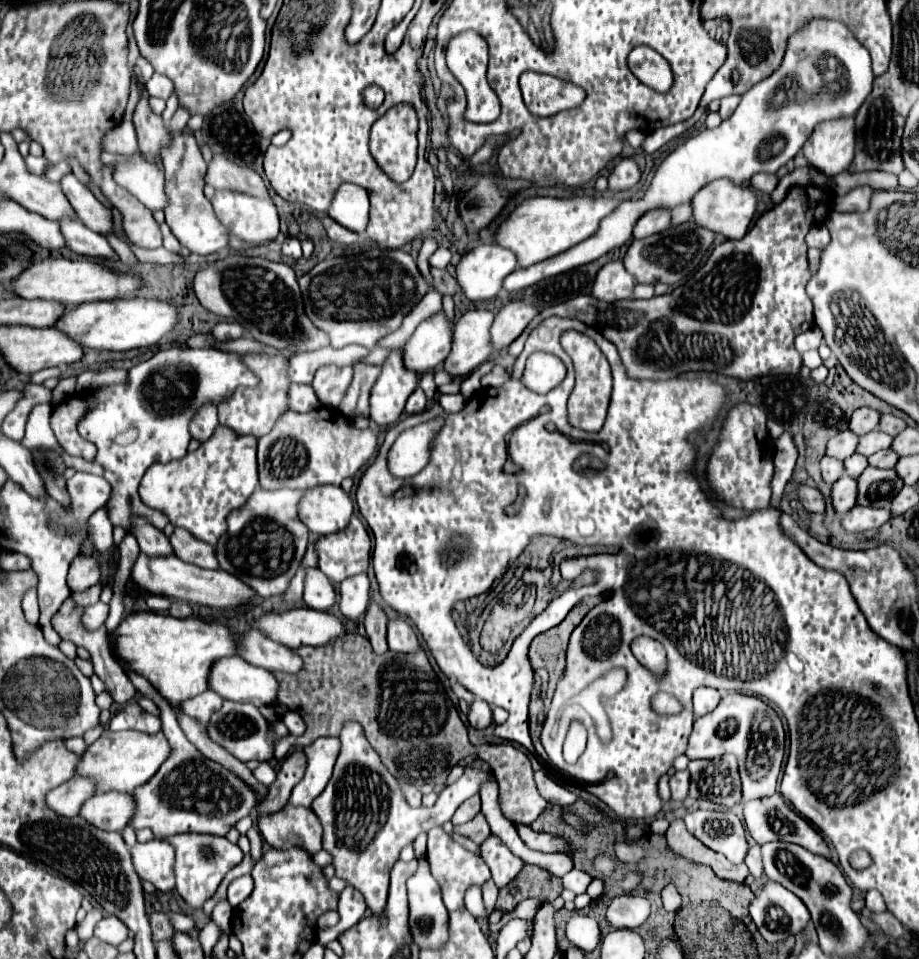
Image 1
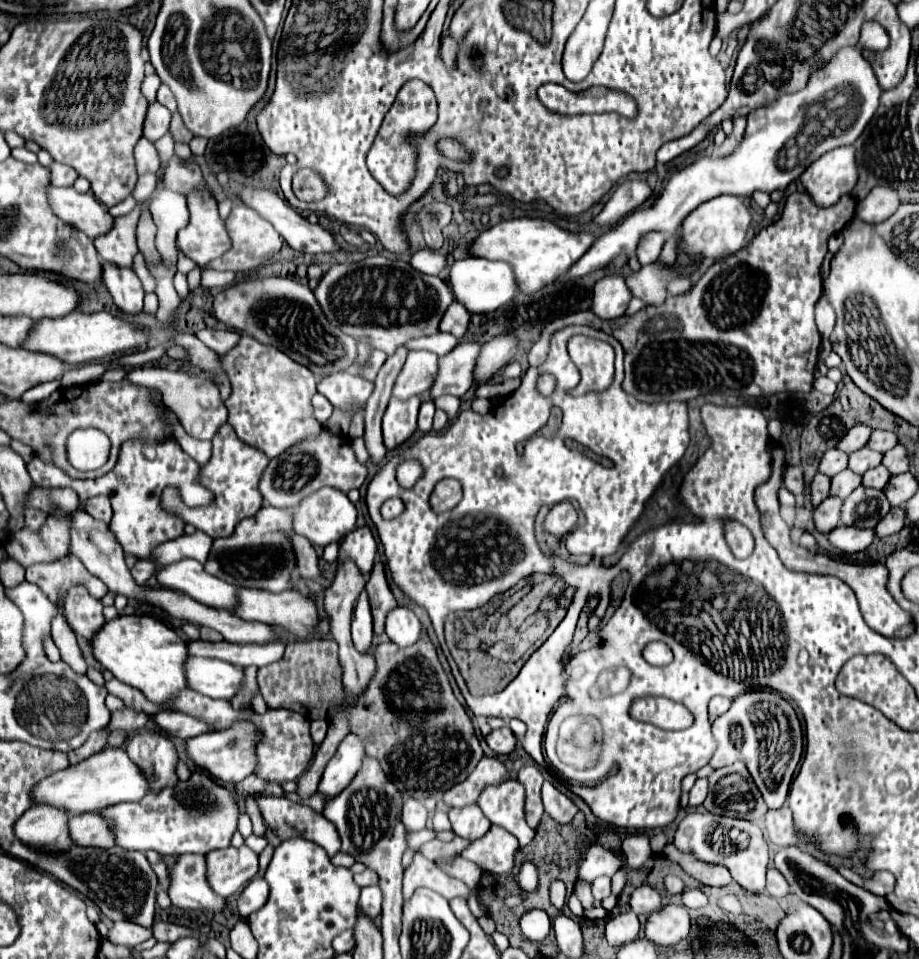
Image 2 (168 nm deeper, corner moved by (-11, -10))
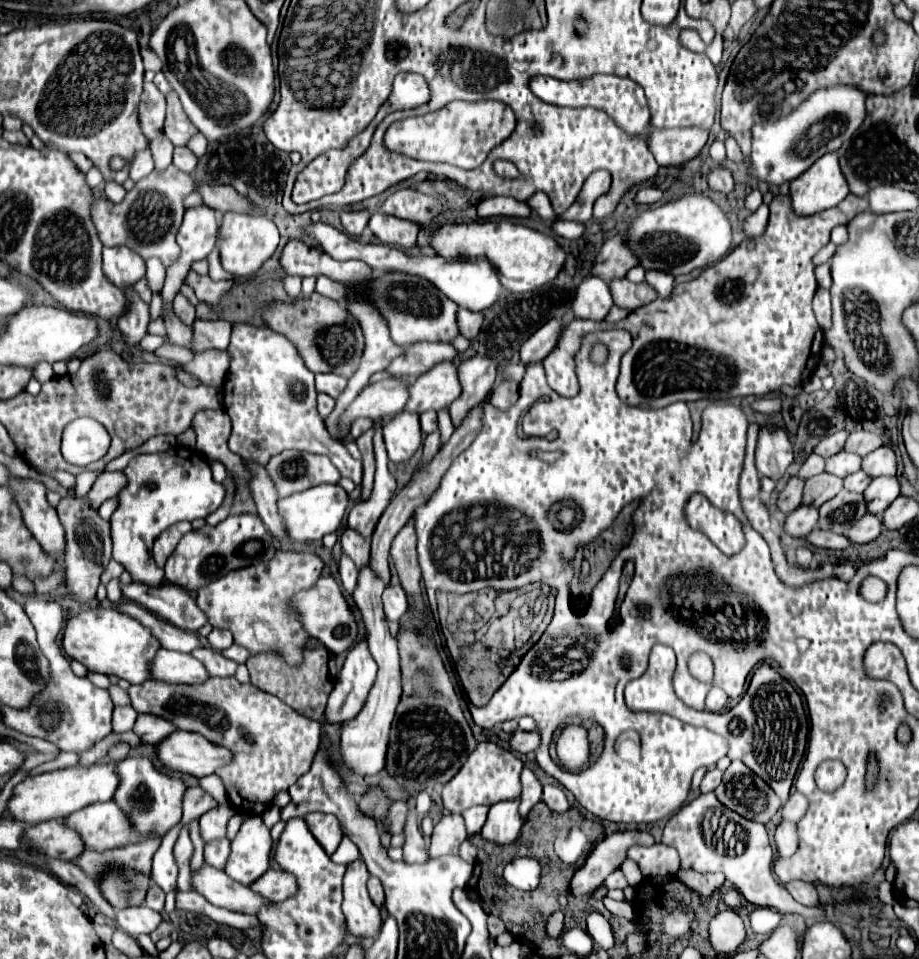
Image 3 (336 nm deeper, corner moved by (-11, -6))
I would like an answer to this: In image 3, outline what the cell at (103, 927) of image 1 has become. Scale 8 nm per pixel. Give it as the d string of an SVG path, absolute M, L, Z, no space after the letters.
M147 906L117 910L117 926L133 938L137 938L137 934L143 934L143 932L151 934L161 922L163 922L163 916Z

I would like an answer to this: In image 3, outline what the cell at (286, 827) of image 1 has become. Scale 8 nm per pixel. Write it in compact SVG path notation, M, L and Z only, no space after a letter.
M315 812L315 814L307 814L305 820L309 824L311 834L325 848L325 852L331 856L343 838L343 832L341 832L341 826L337 824L337 818L331 814Z

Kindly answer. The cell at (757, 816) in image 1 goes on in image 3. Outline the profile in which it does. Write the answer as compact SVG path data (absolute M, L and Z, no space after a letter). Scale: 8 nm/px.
M793 792L791 798L783 804L783 808L781 808L781 816L783 816L785 820L793 820L793 822L797 822L797 820L801 820L801 816L805 816L807 806L809 806L807 798L805 798L801 792Z

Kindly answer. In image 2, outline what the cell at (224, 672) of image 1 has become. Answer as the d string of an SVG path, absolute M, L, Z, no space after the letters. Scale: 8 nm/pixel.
M193 658L189 660L189 688L209 696L231 700L241 692L245 672L239 666L221 662L215 658Z

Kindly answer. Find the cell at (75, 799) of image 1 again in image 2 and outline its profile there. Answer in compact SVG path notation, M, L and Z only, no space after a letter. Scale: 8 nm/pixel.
M39 804L27 810L15 824L17 838L29 842L31 848L67 848L73 844L69 840L69 818L65 808L55 808L49 804Z

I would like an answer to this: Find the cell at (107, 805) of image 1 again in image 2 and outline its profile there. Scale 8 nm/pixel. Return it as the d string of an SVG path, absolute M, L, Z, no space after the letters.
M85 812L71 816L69 832L71 832L71 840L81 846L111 848L115 844L113 824L99 812Z

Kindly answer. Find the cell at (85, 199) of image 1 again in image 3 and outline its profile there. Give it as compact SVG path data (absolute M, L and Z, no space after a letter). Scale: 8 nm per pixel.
M103 248L103 274L117 288L129 288L145 276L145 262L129 248Z

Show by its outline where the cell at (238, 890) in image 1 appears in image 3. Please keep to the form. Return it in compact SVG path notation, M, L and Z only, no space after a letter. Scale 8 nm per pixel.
M269 870L255 884L253 892L265 896L271 902L283 902L297 892L297 878L283 870Z

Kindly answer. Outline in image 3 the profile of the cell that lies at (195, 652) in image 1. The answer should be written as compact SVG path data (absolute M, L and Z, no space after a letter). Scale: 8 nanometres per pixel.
M85 608L71 616L63 630L63 650L71 660L87 666L89 672L123 678L129 684L141 684L149 678L149 660L159 650L157 640L137 620L113 608Z

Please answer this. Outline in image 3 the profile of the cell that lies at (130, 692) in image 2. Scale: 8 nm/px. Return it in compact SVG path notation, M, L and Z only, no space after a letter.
M233 676L211 678L201 684L165 684L159 680L145 680L129 688L131 704L137 712L155 714L177 726L205 736L209 742L229 748L233 760L217 768L227 798L245 816L263 814L277 792L287 790L299 776L309 770L317 752L321 722L313 722L299 712L293 712L277 696L241 684Z

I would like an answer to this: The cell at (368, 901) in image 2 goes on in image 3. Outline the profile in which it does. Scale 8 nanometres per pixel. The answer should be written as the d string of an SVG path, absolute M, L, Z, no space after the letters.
M369 878L369 882L367 882L367 890L369 890L369 896L371 896L371 900L377 904L377 906L383 906L383 902L385 902L385 894L383 894L383 886L381 886L381 880L377 880L377 878Z

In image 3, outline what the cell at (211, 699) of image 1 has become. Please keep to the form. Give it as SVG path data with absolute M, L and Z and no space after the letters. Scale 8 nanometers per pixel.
M139 714L133 732L141 738L141 742L145 744L157 744L163 738L167 738L171 732L175 732L177 728L173 728L173 724L169 724L167 720L153 716L153 714Z

